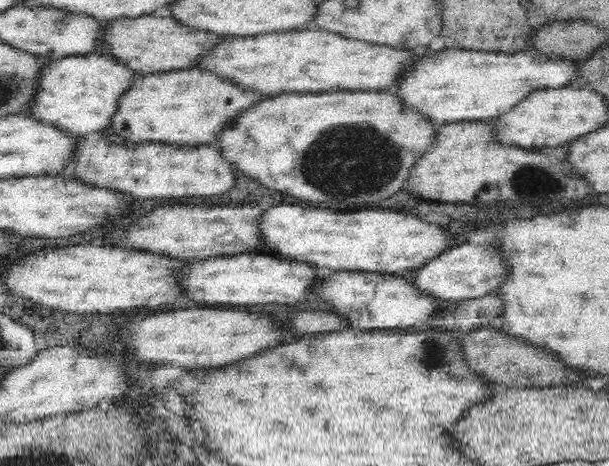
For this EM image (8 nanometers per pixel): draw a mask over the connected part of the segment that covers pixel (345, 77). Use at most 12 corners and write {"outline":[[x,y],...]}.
{"outline":[[325,29],[236,36],[199,67],[274,97],[397,93],[426,54]]}

